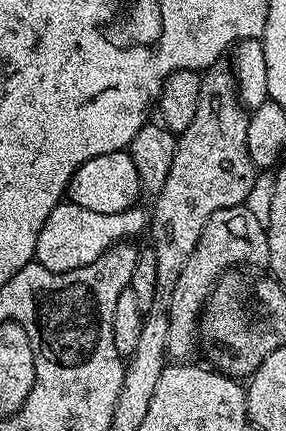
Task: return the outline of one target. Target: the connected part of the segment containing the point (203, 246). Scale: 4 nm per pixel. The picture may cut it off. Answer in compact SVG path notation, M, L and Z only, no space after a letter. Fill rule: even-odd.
M246 205L218 209L206 221L198 245L182 274L178 285L174 285L174 297L170 301L170 335L168 337L168 354L173 360L184 361L198 343L198 324L202 318L204 304L208 301L213 287L220 282L221 275L233 270L248 267L264 267L268 261L268 233L265 224L250 213ZM245 263L245 265L243 264ZM248 266L248 267L247 267Z

